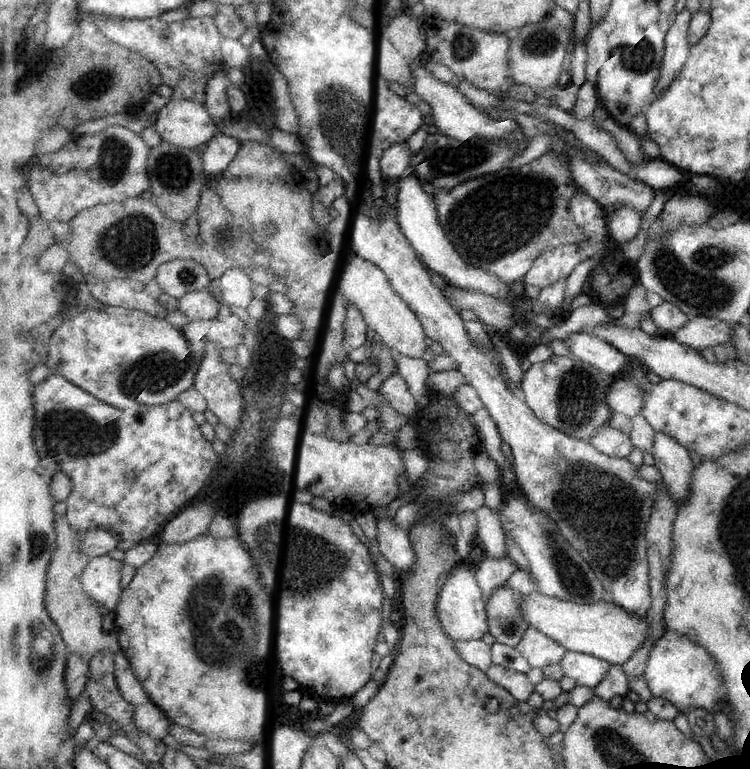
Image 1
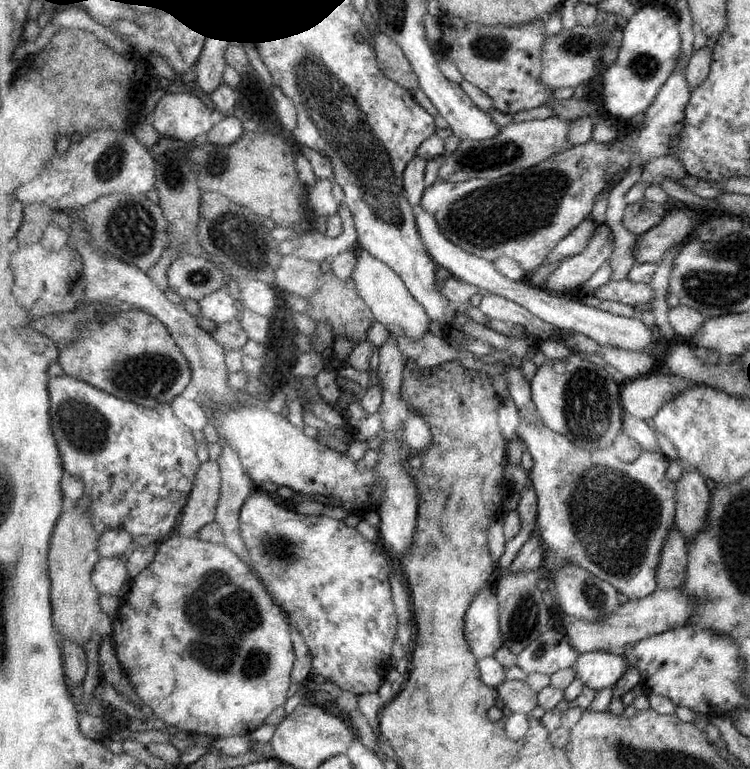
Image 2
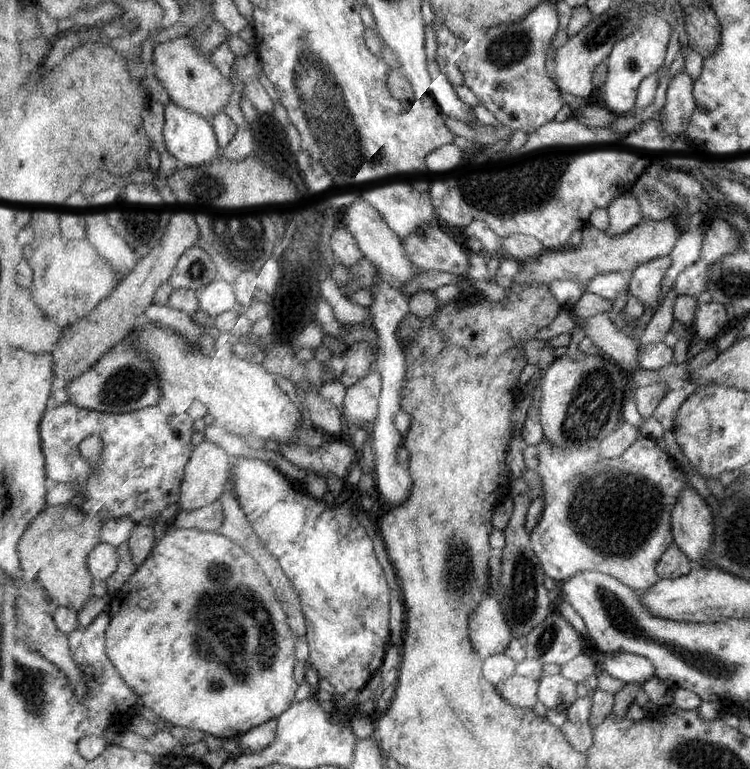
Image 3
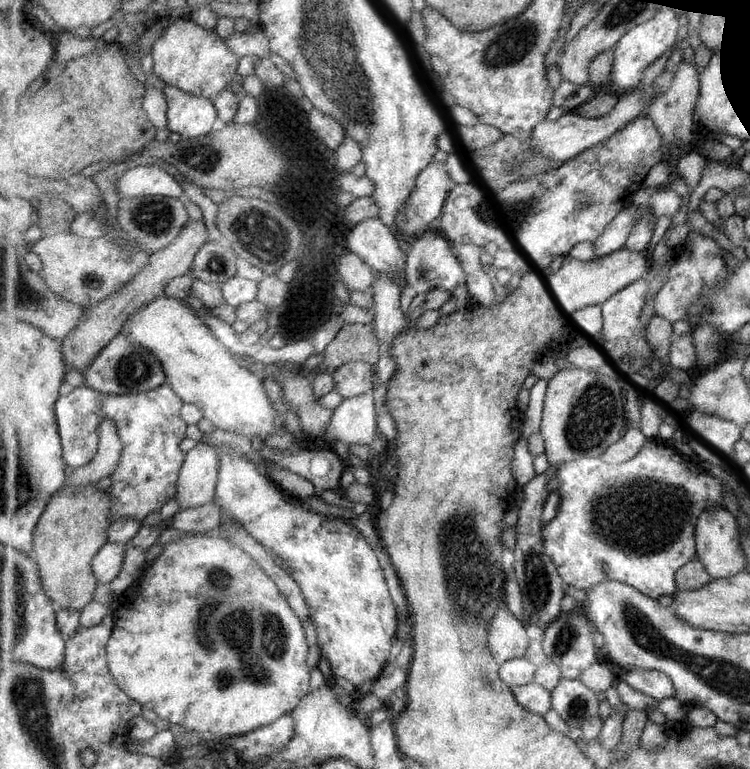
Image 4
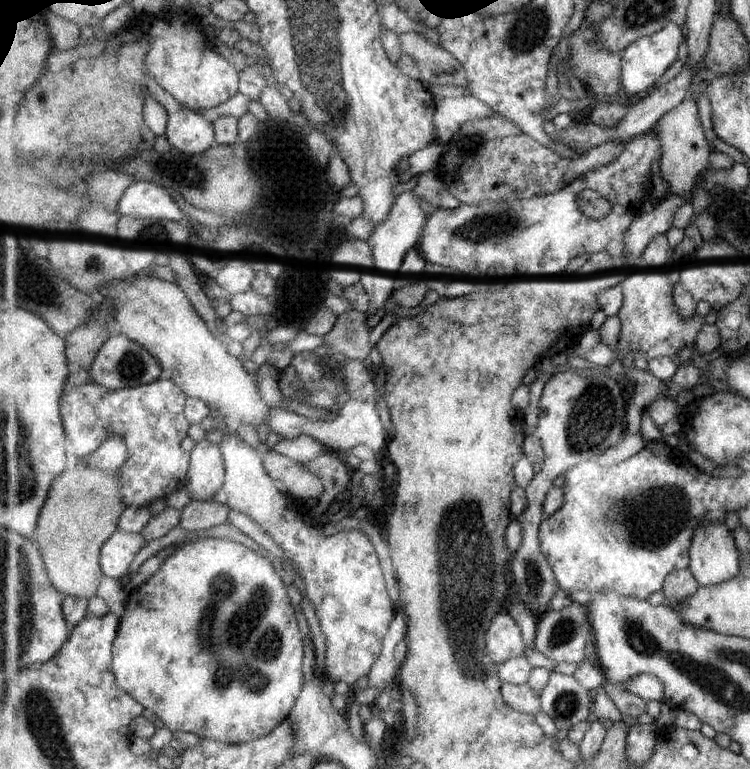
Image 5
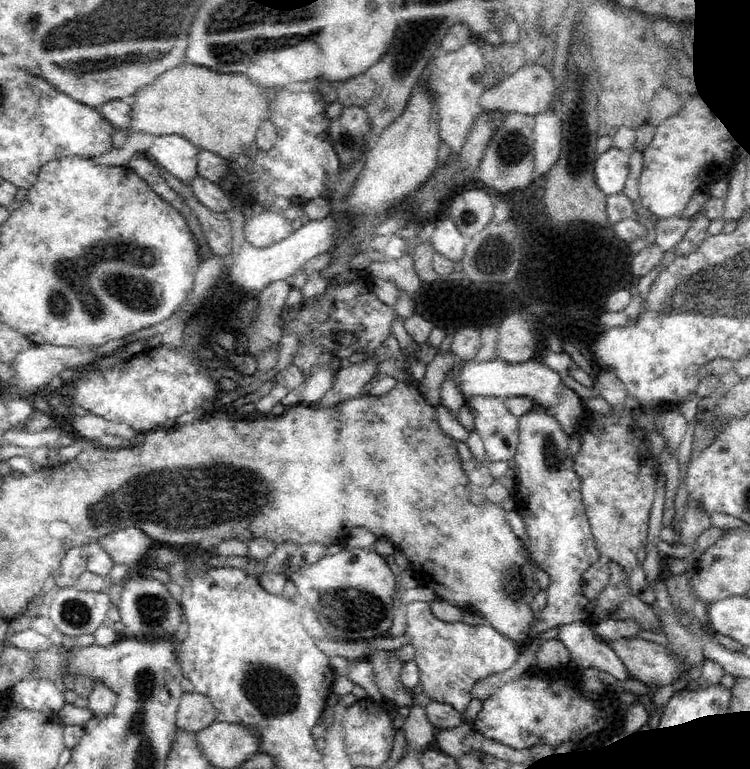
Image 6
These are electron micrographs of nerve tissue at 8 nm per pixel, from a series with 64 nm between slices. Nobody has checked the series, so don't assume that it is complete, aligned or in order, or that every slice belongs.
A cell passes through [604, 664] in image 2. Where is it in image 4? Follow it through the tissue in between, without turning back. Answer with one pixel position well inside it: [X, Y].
[655, 684]

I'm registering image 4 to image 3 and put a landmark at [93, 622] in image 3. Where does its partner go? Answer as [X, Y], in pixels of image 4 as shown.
[93, 630]

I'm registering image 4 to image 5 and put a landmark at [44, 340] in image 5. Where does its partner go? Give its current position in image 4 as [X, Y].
[43, 347]

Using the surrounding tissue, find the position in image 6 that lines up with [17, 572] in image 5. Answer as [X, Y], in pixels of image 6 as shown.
[142, 51]

